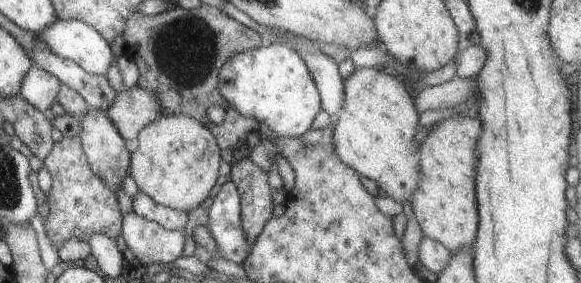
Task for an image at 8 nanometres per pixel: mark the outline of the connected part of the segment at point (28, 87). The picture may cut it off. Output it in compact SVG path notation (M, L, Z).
M33 65L23 78L19 94L31 106L45 112L56 102L57 92L61 86L61 81L57 80L55 76Z

